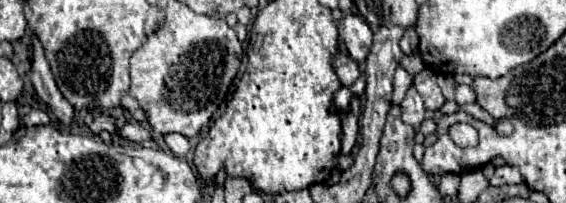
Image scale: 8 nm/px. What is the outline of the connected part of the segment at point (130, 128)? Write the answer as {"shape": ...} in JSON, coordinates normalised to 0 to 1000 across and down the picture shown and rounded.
{"shape":[[[221,611],[217,631],[207,640],[207,670],[221,680],[228,700],[246,700],[249,709],[249,700],[263,690],[263,640],[256,621],[249,621],[249,611]]]}

